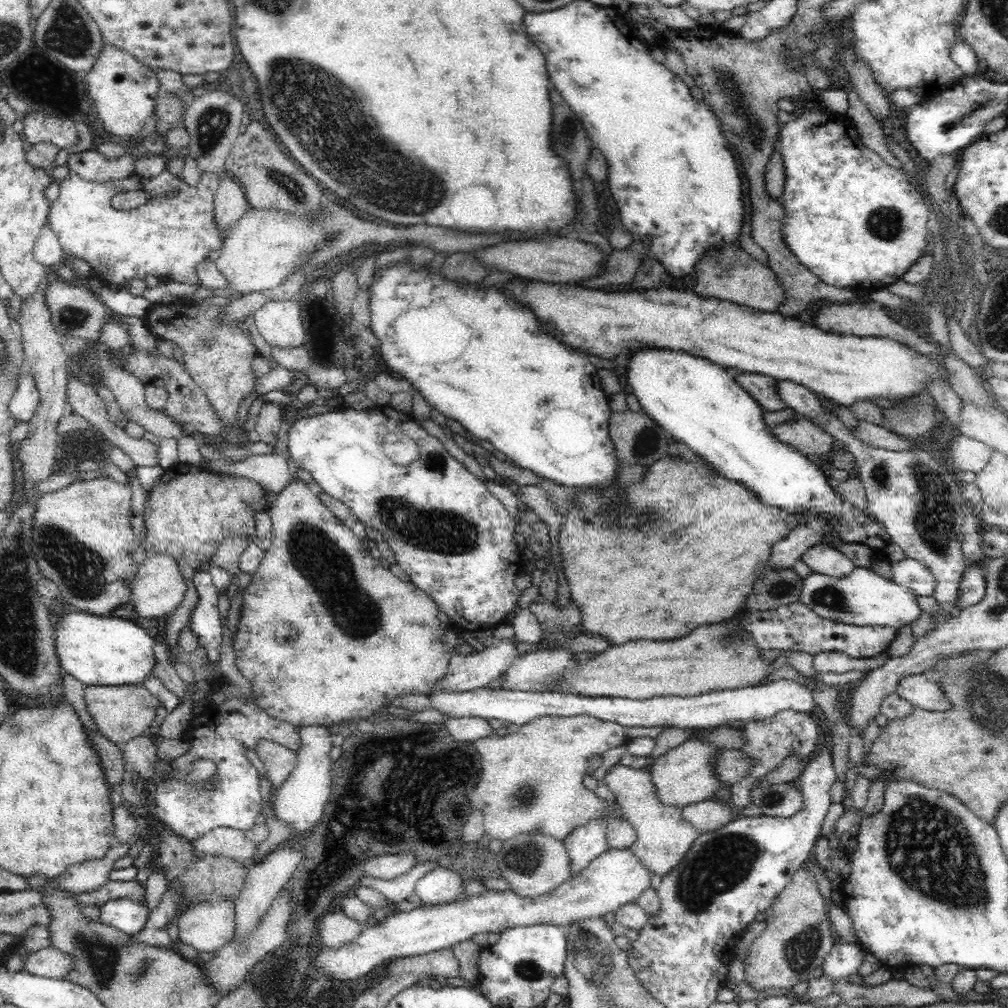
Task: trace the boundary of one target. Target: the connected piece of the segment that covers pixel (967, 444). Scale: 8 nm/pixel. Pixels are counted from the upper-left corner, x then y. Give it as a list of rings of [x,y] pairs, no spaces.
[[[966,435],[951,440],[951,461],[958,472],[969,470],[976,474],[984,470],[990,460],[991,451],[983,442]]]

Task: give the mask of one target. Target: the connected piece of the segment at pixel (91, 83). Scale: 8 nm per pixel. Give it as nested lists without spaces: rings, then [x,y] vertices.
[[[103,44],[101,56],[92,70],[89,70],[86,82],[88,97],[94,102],[105,131],[120,136],[123,140],[140,134],[144,123],[155,110],[155,100],[160,90],[159,79],[151,67],[116,46]]]

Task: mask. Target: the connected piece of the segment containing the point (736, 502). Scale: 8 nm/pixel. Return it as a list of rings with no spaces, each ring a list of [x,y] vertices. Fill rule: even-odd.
[[[669,455],[651,464],[644,475],[643,482],[624,490],[632,506],[640,506],[640,510],[652,514],[652,522],[642,530],[608,530],[604,518],[600,518],[604,510],[600,498],[596,492],[586,492],[575,495],[586,520],[584,526],[570,528],[572,532],[564,528],[558,536],[564,576],[570,584],[572,602],[580,608],[582,629],[593,637],[604,638],[610,645],[634,640],[675,641],[694,632],[698,626],[733,619],[736,610],[743,607],[755,580],[766,568],[772,545],[801,525],[797,514],[761,505],[745,486],[720,477],[700,456],[696,461],[687,462],[680,456]],[[700,461],[708,467],[718,486],[710,485]]]

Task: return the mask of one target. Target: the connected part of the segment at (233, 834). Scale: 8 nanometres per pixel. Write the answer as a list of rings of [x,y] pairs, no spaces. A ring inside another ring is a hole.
[[[218,827],[192,843],[191,858],[193,862],[196,862],[204,856],[220,856],[221,854],[230,860],[243,862],[252,858],[256,845],[245,837],[243,830]]]

